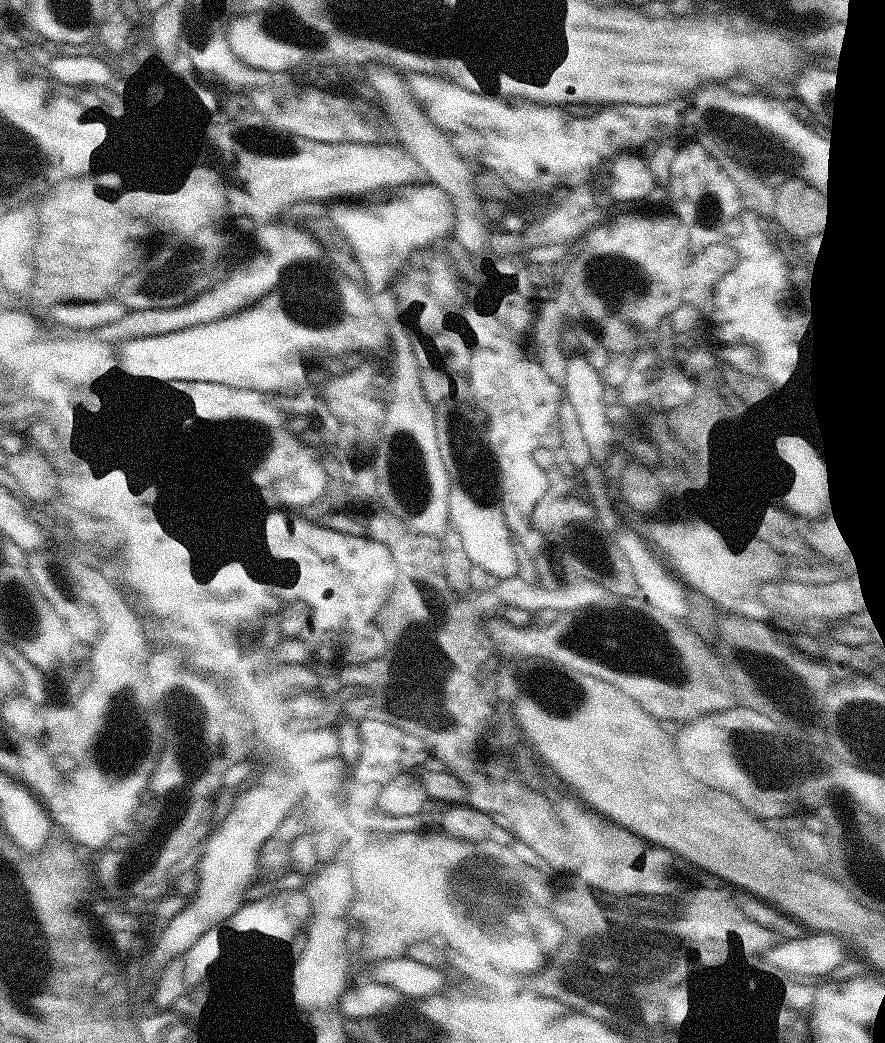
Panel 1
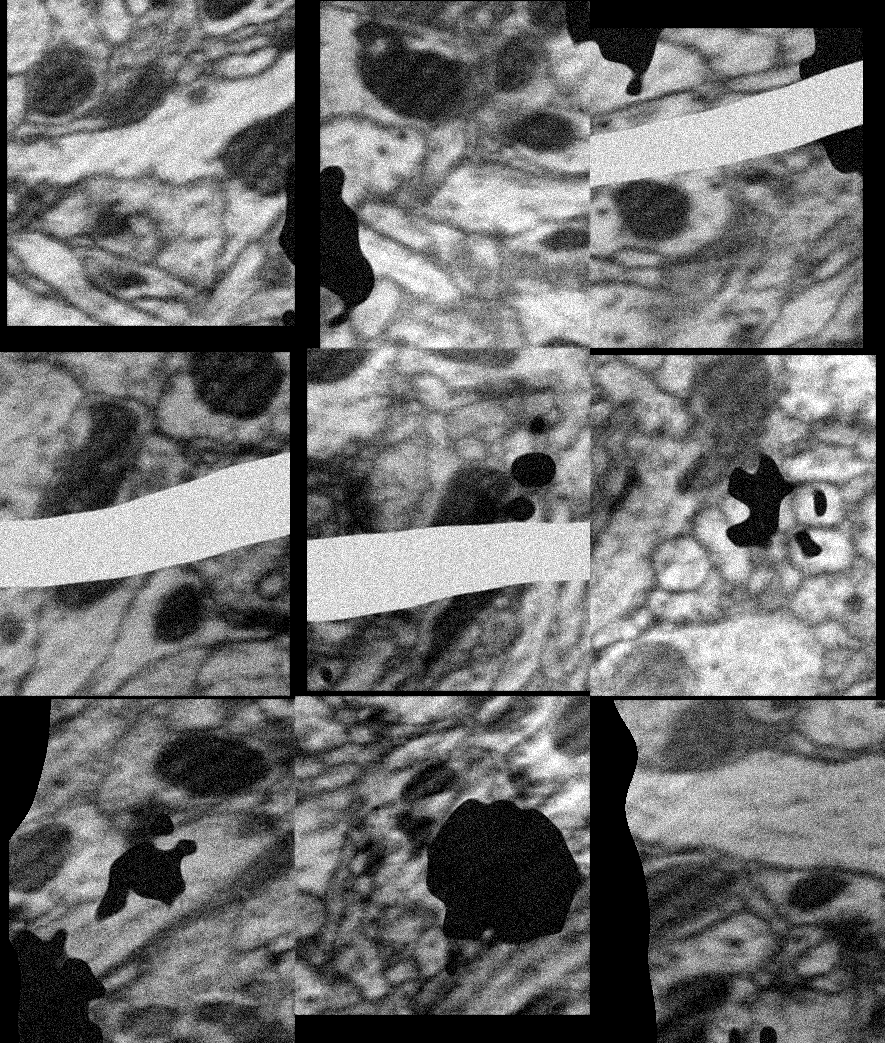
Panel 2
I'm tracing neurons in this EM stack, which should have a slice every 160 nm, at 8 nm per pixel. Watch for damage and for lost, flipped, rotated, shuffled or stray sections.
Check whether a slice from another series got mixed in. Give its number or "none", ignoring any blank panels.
none

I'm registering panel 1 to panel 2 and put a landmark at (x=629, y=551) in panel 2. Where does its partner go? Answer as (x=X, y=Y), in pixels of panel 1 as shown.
(x=512, y=780)

